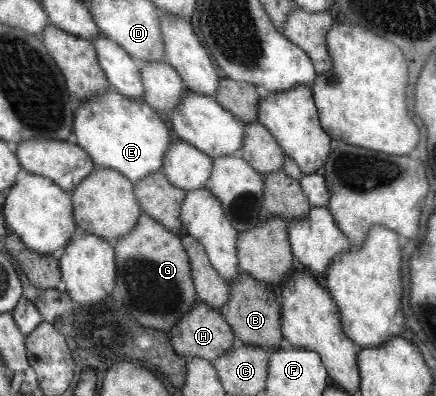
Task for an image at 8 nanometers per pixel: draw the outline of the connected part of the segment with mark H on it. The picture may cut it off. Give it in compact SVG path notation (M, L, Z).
M202 301L194 302L190 313L167 332L175 354L185 360L199 357L213 363L233 346L233 334L223 319Z

